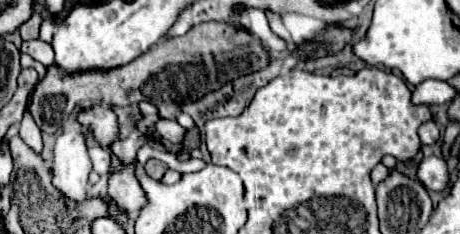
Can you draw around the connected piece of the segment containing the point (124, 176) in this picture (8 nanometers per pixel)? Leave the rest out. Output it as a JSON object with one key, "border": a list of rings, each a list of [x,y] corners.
{"border":[[[111,156],[111,178],[109,178],[109,196],[115,198],[125,210],[133,212],[145,206],[145,192],[137,178],[133,176],[135,164],[123,166],[115,156]]]}

